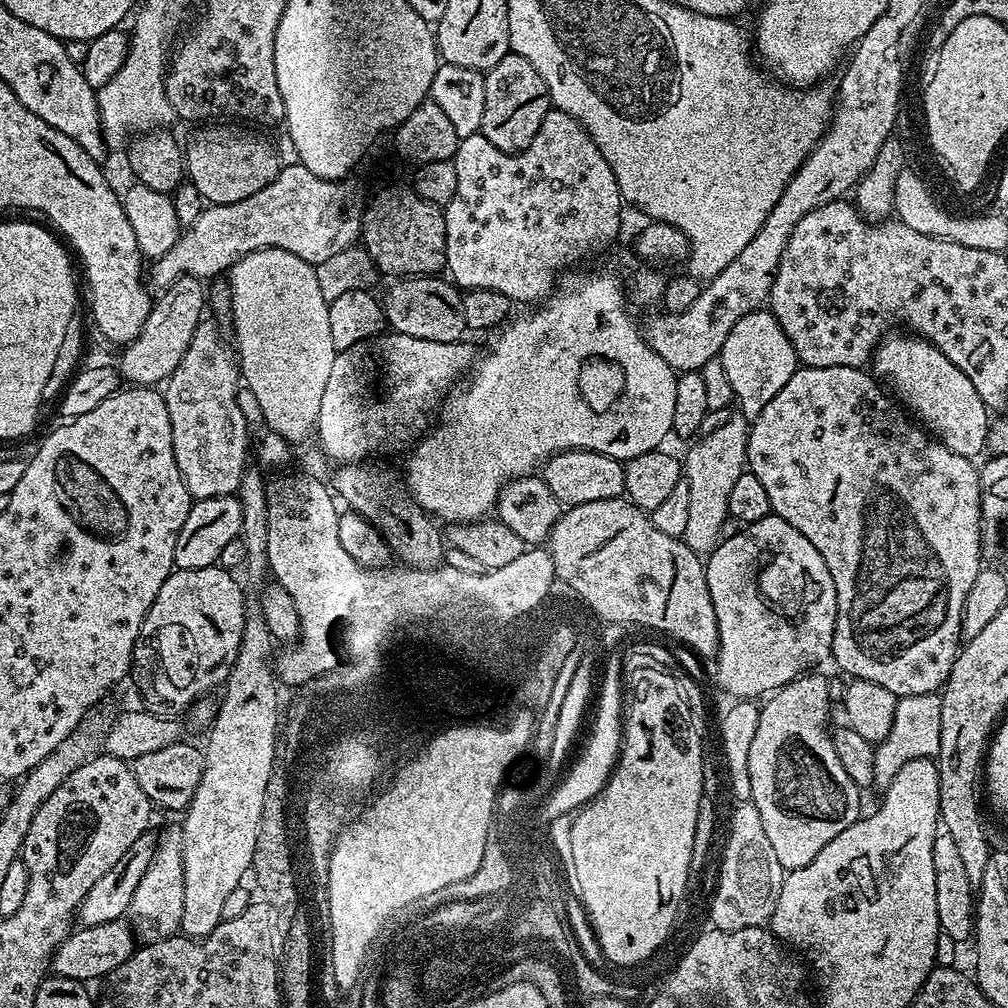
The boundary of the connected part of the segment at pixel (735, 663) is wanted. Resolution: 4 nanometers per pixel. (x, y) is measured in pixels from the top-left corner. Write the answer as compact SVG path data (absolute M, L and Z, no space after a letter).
M773 514L736 531L740 532L734 533L733 536L725 535L706 560L706 586L710 586L710 602L714 602L716 619L716 676L732 698L764 698L777 688L786 686L791 680L796 680L809 670L815 669L812 668L815 664L822 663L824 659L827 661L831 657L836 625L836 587L834 578L830 578L830 570L826 570L826 562L822 562L822 554L818 554L818 550L814 550L814 545L802 538L802 534L798 534L798 530L794 530L794 526L790 526L790 522L786 522L781 516Z

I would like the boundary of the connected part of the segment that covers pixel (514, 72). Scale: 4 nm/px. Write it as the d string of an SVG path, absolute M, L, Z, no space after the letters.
M509 50L502 62L488 69L484 85L486 110L482 114L482 135L494 142L498 150L509 154L530 146L530 142L534 142L534 134L538 134L538 126L542 126L546 114L552 108L552 99L548 97L548 87L546 82L542 82L542 74L538 74L538 70L534 70L526 58Z

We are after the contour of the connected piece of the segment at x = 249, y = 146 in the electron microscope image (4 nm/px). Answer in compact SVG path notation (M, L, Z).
M208 124L184 144L185 173L209 205L240 202L262 190L277 177L281 163L275 143L257 131L237 124Z

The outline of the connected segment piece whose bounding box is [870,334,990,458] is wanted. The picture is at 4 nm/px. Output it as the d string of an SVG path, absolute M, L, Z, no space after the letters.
M907 334L908 336L892 335L885 335L884 339L877 344L876 351L872 353L870 361L871 375L881 385L887 386L891 395L939 443L946 445L950 450L954 450L954 454L976 458L980 451L985 451L988 448L990 409L982 402L978 390L974 390L974 382L970 382L970 378L966 378L966 374L962 374L962 370L958 370L958 366L954 366L954 362L950 362L950 358L946 358L946 354L942 354L942 350L938 350L923 336L915 334Z

